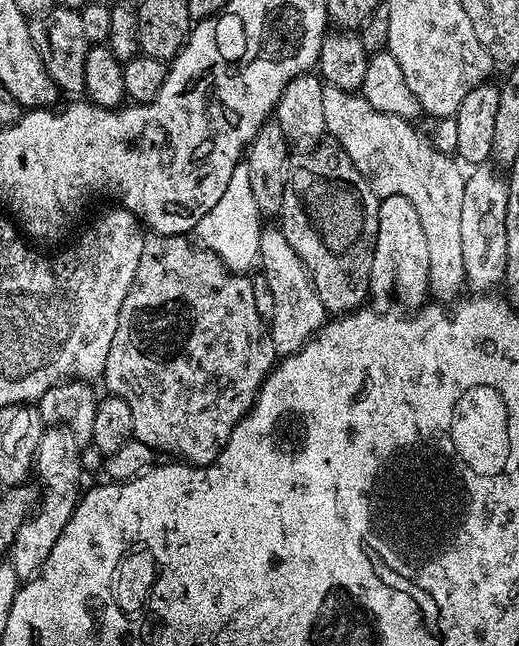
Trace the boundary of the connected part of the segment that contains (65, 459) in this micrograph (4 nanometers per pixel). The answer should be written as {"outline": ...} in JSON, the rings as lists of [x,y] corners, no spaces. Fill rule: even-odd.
{"outline":[[[59,426],[45,430],[38,442],[34,465],[34,476],[39,484],[36,510],[22,522],[22,526],[18,526],[18,534],[6,553],[7,563],[14,566],[19,581],[31,581],[39,573],[46,558],[50,558],[50,550],[54,550],[54,542],[58,542],[62,530],[66,530],[66,522],[76,509],[76,502],[82,495],[80,452],[81,449],[74,442],[72,435],[67,429]]]}

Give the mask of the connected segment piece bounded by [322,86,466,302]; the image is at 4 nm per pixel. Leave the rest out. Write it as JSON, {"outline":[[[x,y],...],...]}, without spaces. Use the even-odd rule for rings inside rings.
{"outline":[[[325,86],[322,90],[322,118],[325,133],[340,144],[346,154],[350,154],[350,162],[358,166],[362,178],[366,178],[377,198],[401,196],[414,206],[414,210],[418,210],[418,222],[422,222],[422,231],[426,233],[430,262],[428,291],[437,301],[455,301],[466,286],[466,266],[462,263],[465,173],[460,172],[461,165],[451,155],[448,157],[446,153],[439,152],[415,128],[417,125],[413,121],[374,110],[359,91],[347,92]]]}

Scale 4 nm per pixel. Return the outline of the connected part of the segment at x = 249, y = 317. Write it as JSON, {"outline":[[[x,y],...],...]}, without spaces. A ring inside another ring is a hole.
{"outline":[[[159,234],[145,235],[142,246],[142,258],[138,258],[138,270],[134,274],[134,282],[130,282],[130,290],[126,294],[126,302],[122,302],[122,310],[118,314],[118,330],[114,330],[114,342],[110,342],[110,354],[106,354],[106,366],[102,384],[108,387],[111,395],[122,398],[126,406],[130,406],[130,414],[134,414],[132,436],[138,442],[146,442],[157,453],[169,452],[169,457],[203,466],[214,462],[218,454],[226,446],[234,426],[242,417],[248,415],[256,402],[256,395],[264,385],[264,380],[278,363],[276,347],[272,341],[272,333],[266,327],[266,321],[254,307],[254,286],[251,279],[244,274],[233,274],[213,252],[197,246],[187,235],[161,236]]]}

